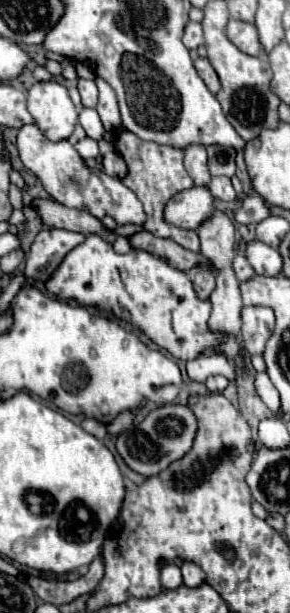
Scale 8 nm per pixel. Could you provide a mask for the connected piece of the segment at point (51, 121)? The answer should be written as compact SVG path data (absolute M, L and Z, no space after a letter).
M58 81L34 83L28 89L28 111L50 141L68 139L78 121L70 93Z

